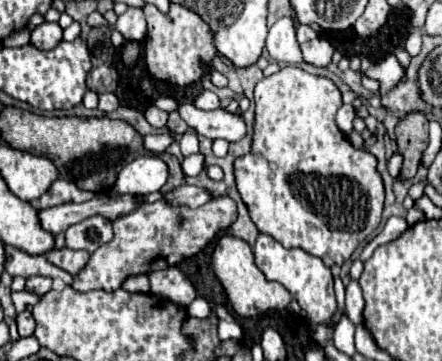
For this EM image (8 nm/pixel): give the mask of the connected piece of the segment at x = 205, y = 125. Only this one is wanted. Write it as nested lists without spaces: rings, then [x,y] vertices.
[[[182,103],[178,109],[180,117],[188,123],[190,129],[194,129],[198,135],[208,139],[226,139],[226,141],[238,141],[246,133],[246,125],[240,119],[240,115],[232,115],[224,109],[214,111],[202,111],[194,103]]]

